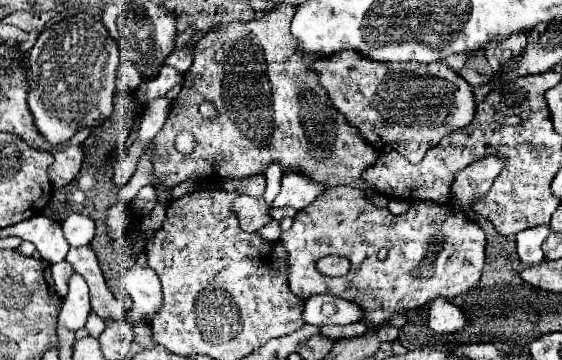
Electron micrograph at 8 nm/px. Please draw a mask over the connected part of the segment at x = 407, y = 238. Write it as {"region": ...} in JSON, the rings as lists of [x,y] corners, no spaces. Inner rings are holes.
{"region":[[[482,158],[480,162],[472,162],[466,166],[466,170],[460,170],[456,174],[452,192],[454,192],[454,202],[446,206],[438,206],[436,202],[414,202],[408,212],[400,216],[392,216],[388,210],[376,208],[372,202],[366,202],[366,194],[360,194],[358,188],[348,188],[348,186],[336,186],[334,190],[326,190],[320,194],[310,206],[302,208],[292,222],[292,228],[288,232],[280,234],[280,244],[286,248],[288,256],[288,286],[290,290],[300,296],[300,298],[310,298],[314,294],[332,294],[344,300],[350,300],[366,310],[366,322],[368,326],[378,326],[384,324],[392,314],[406,314],[408,310],[420,308],[434,298],[448,298],[452,300],[454,296],[466,292],[472,288],[484,268],[484,248],[486,248],[486,236],[484,230],[478,224],[472,224],[462,212],[452,212],[452,210],[462,210],[468,208],[474,198],[480,198],[486,190],[490,190],[494,178],[498,176],[498,170],[502,170],[502,162],[496,158]],[[388,248],[386,260],[378,260],[378,250]],[[324,256],[344,256],[350,260],[350,272],[346,276],[326,276],[316,270],[316,262]]]}

